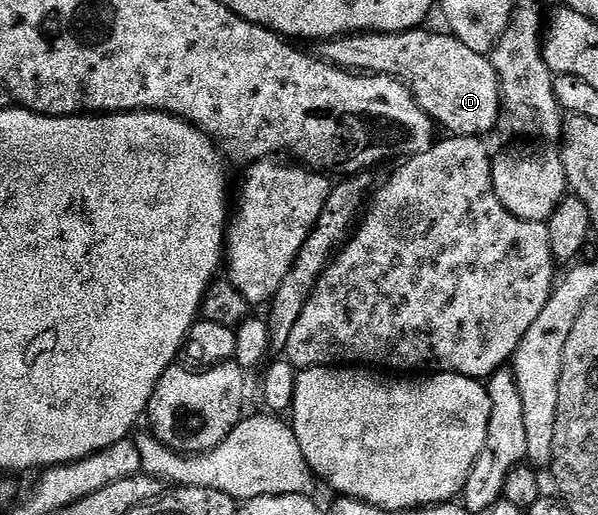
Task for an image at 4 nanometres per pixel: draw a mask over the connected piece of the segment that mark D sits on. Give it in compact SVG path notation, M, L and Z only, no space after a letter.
M417 28L397 34L343 34L341 38L321 41L319 46L319 57L340 70L361 74L385 74L388 78L397 78L403 82L433 123L437 127L445 126L449 135L475 138L497 129L501 112L500 81L492 67L492 59L487 54L479 54L466 48L451 33L431 34L428 28Z

